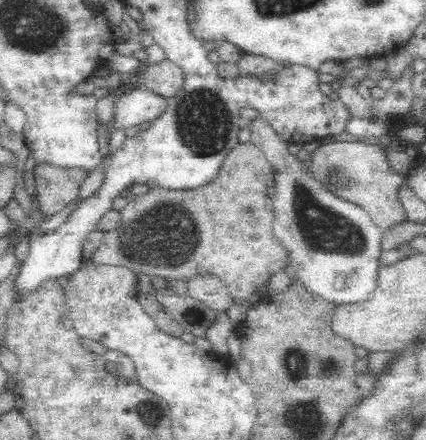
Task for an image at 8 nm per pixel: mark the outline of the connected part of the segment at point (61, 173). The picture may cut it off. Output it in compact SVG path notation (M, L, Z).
M43 165L32 172L40 207L46 217L59 213L77 199L79 187L87 175L87 172L80 169L54 169L50 165Z

